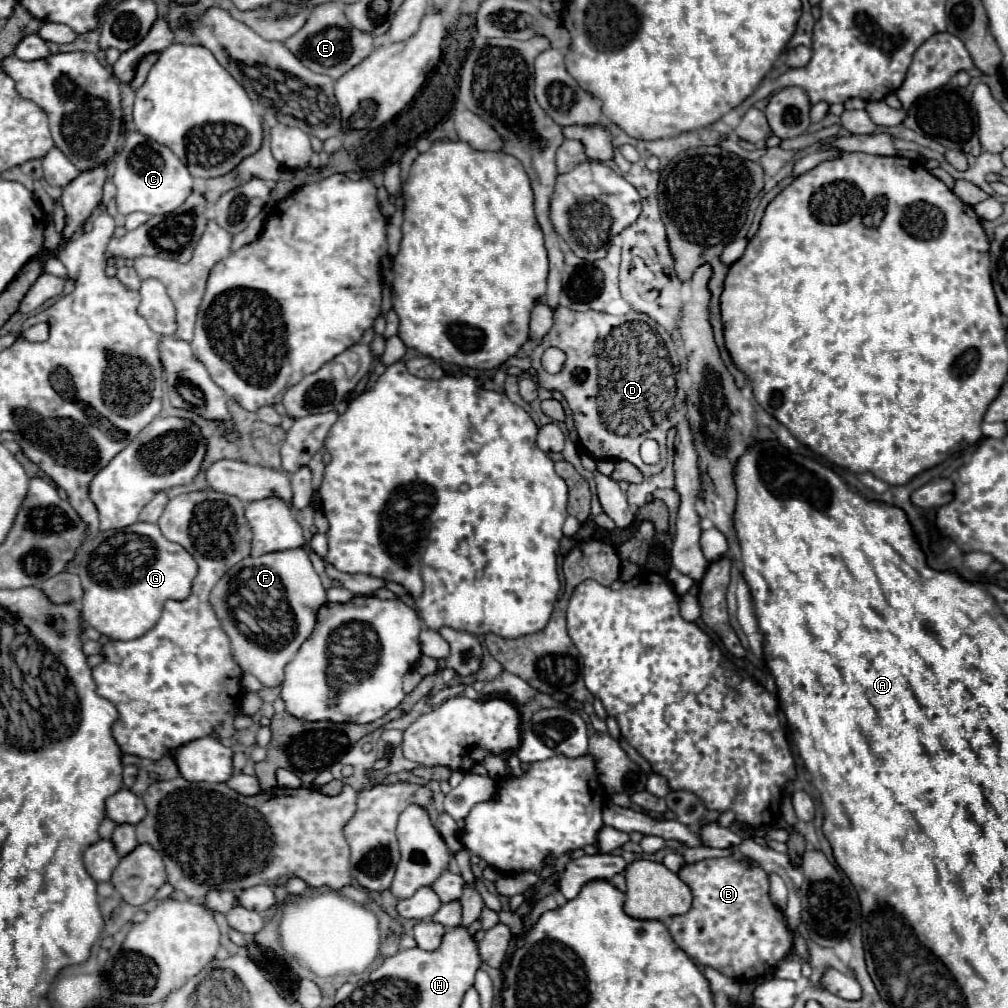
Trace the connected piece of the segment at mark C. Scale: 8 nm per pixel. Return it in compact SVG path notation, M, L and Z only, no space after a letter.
M139 132L127 134L121 154L113 160L113 182L117 186L117 210L125 216L131 212L145 212L149 216L169 214L181 206L193 190L193 176L173 150Z

